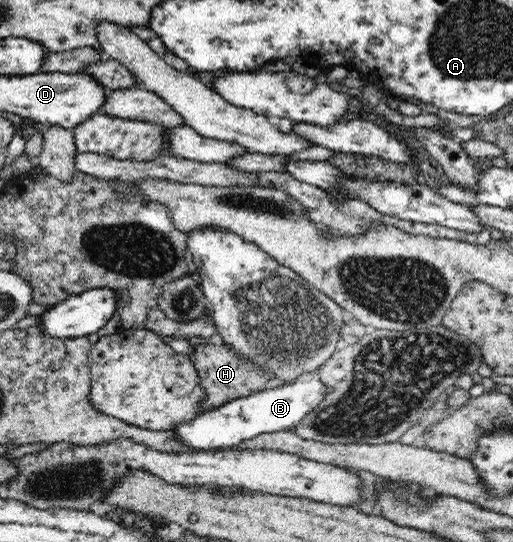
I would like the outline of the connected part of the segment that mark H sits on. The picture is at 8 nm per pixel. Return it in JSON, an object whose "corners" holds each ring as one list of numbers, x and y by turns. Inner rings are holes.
{"corners":[[206,338,205,343,192,345,194,355,190,355,192,364,198,372,198,380,202,388,206,390,206,399,202,403,202,412,214,409,226,402,248,397,250,394,268,389,271,377,265,371,262,371,253,365,252,362,240,358,238,353,232,351,219,340]]}

